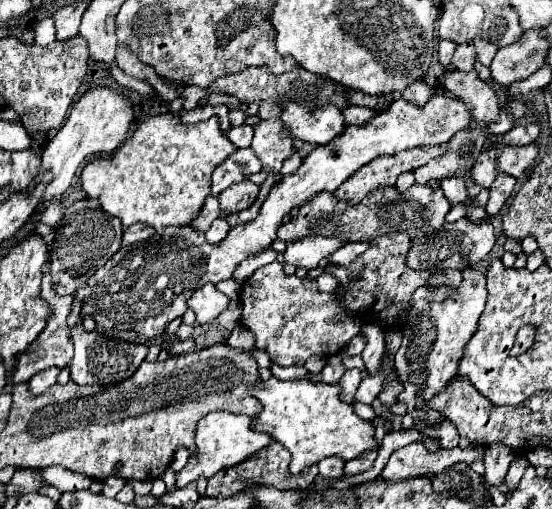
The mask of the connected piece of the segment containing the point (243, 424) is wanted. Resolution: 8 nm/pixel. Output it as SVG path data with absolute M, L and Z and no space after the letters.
M217 411L205 415L197 423L197 451L193 457L189 457L189 463L175 475L175 487L185 487L191 481L197 481L199 475L211 477L221 469L233 467L241 461L245 461L251 453L263 449L271 439L259 431L253 431L249 415L235 415L227 411Z

